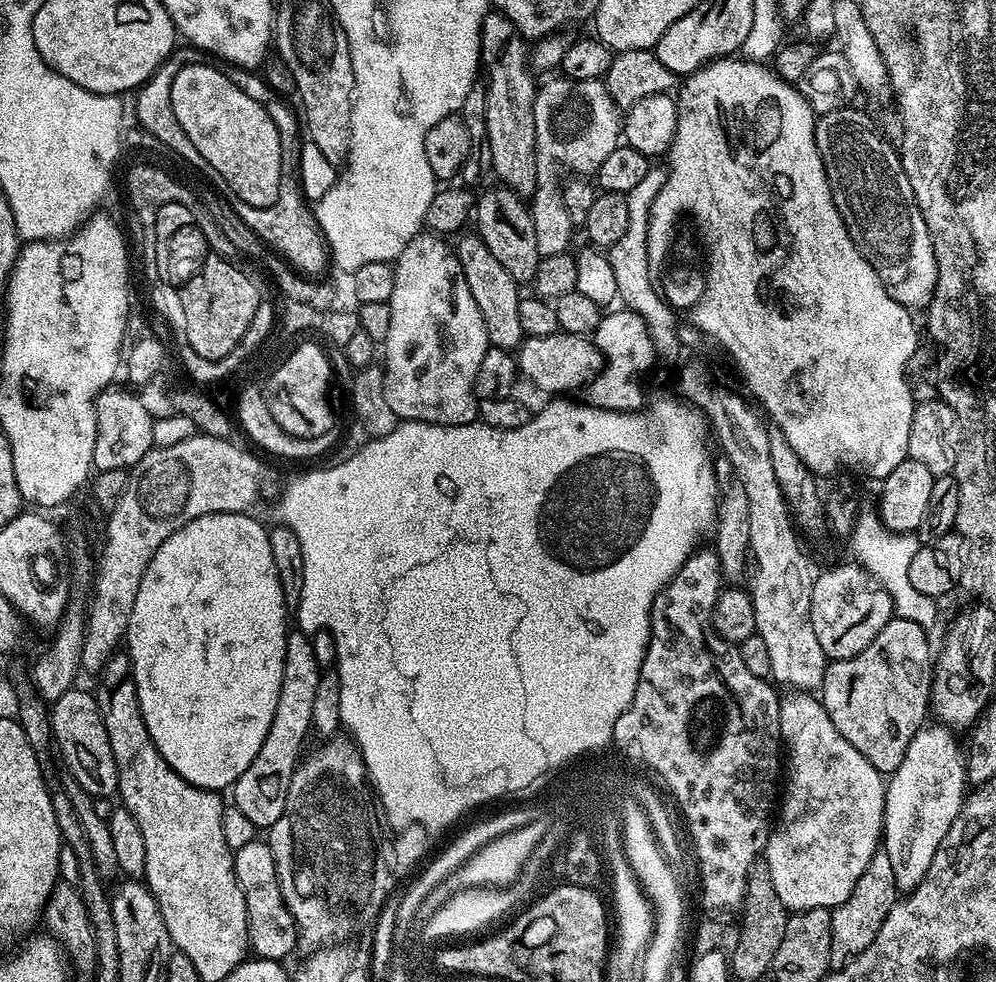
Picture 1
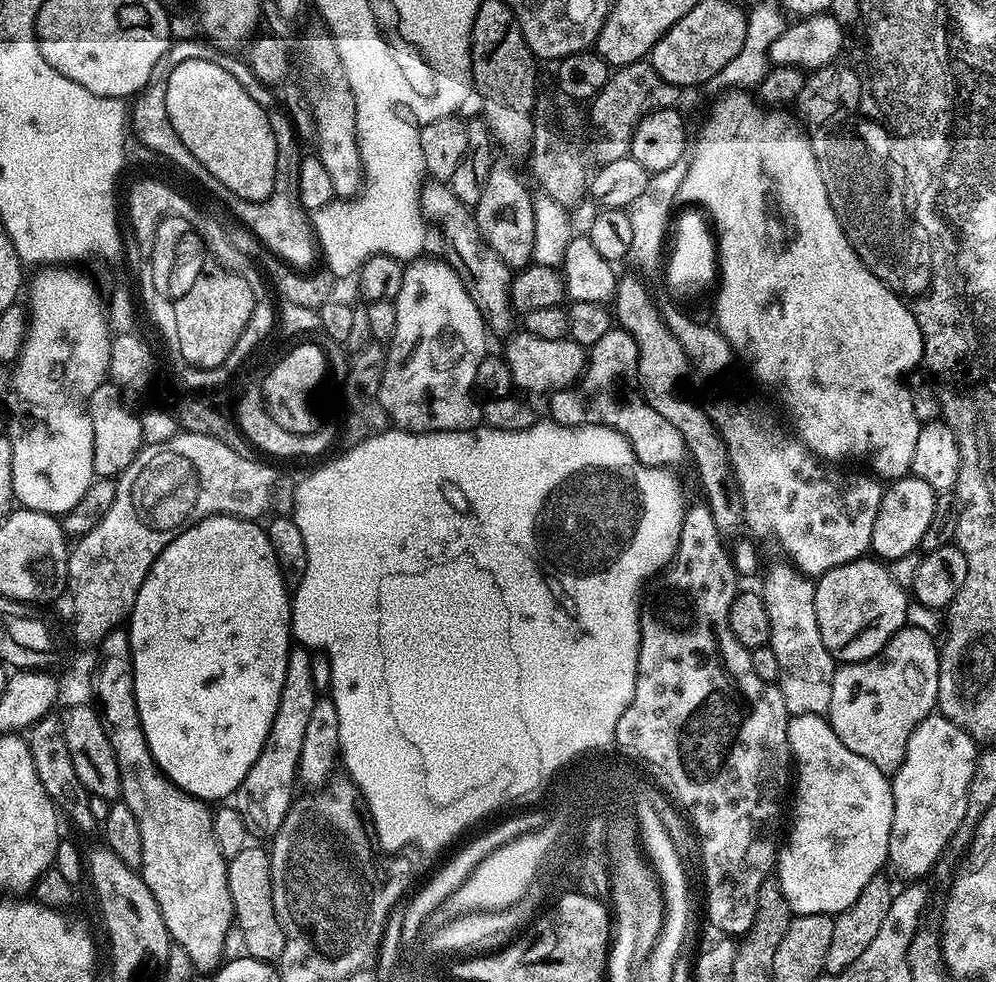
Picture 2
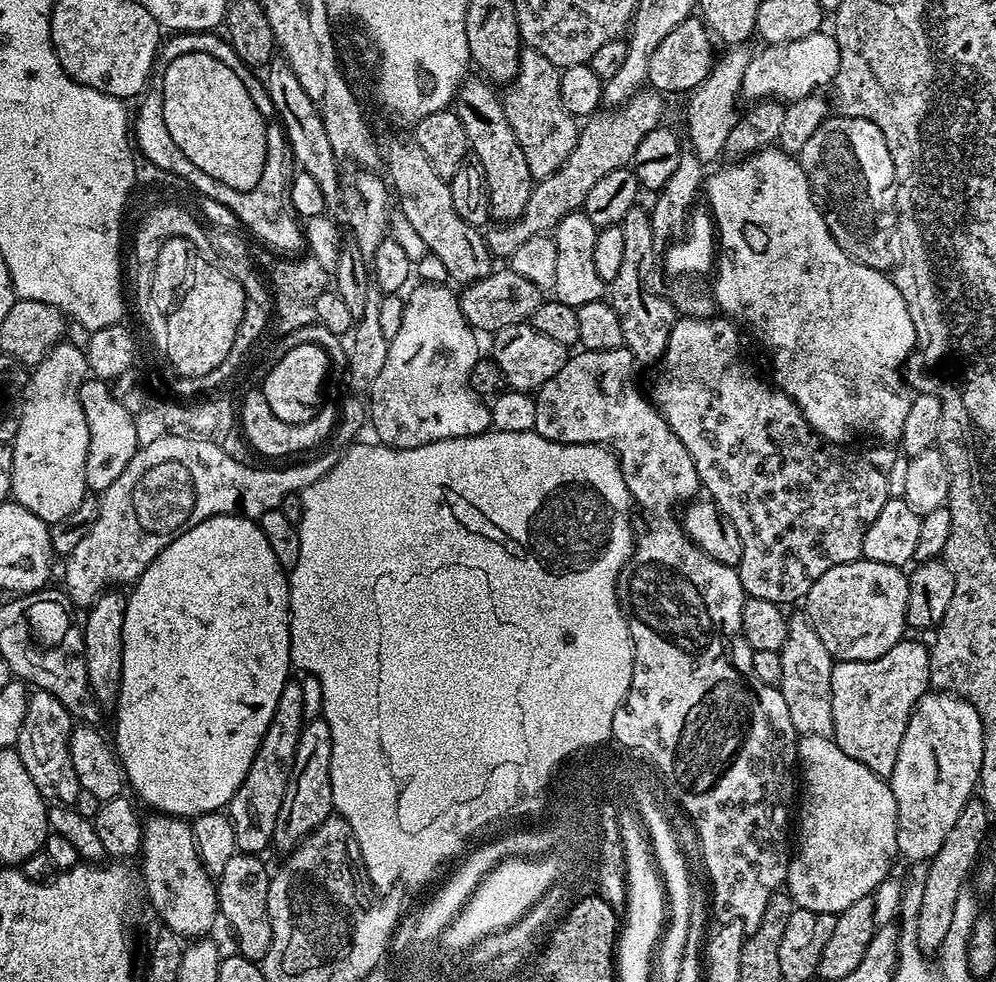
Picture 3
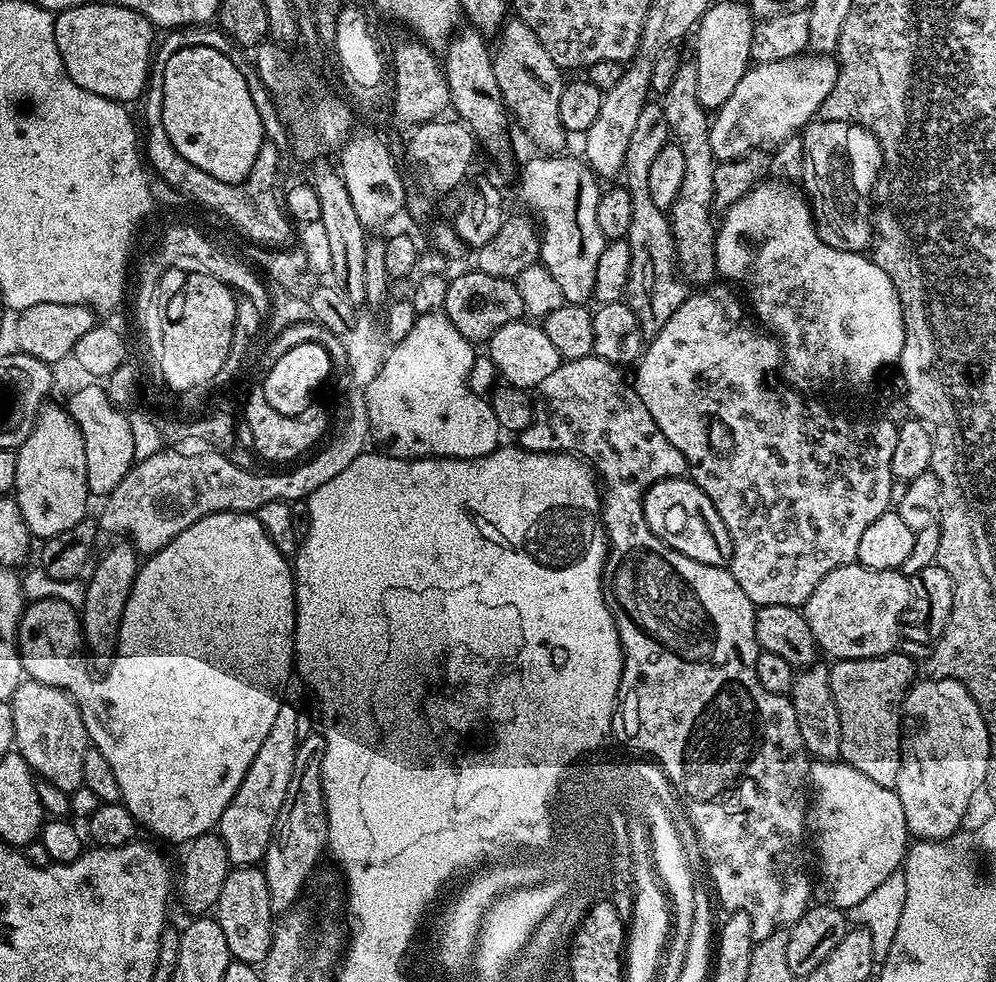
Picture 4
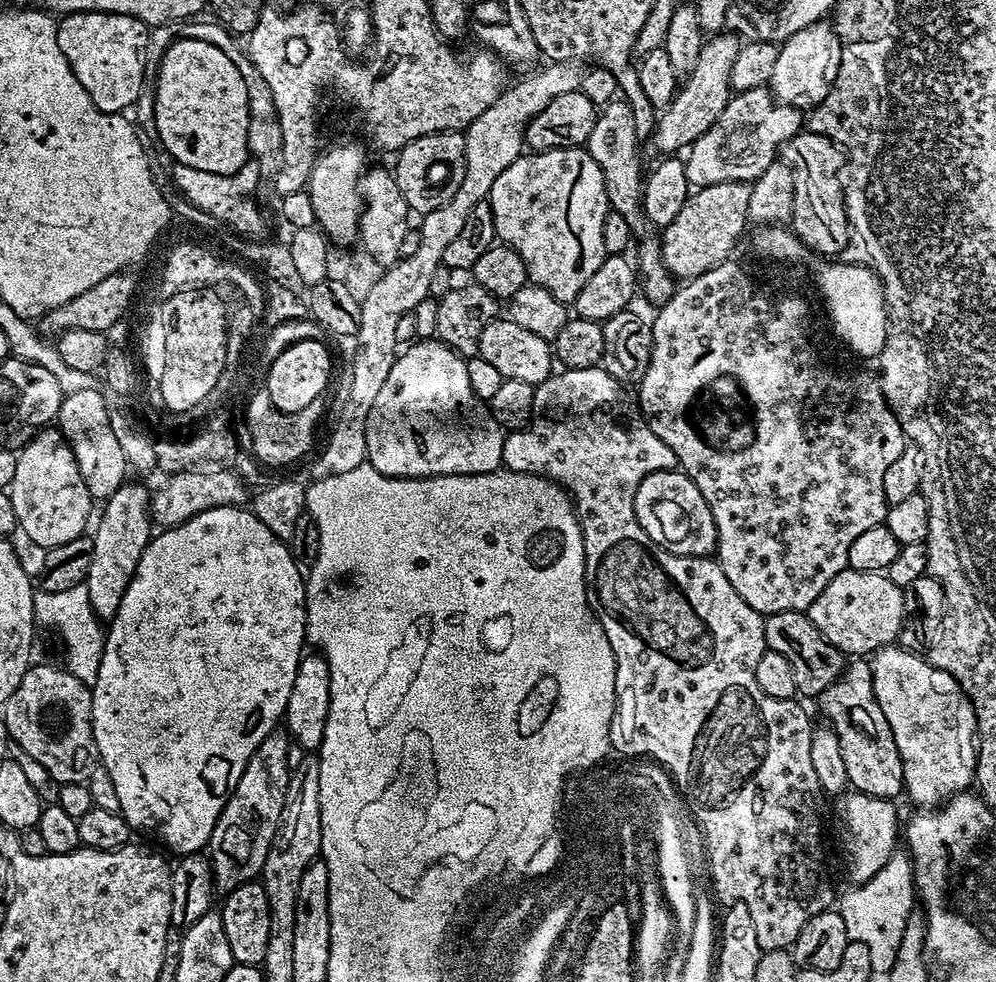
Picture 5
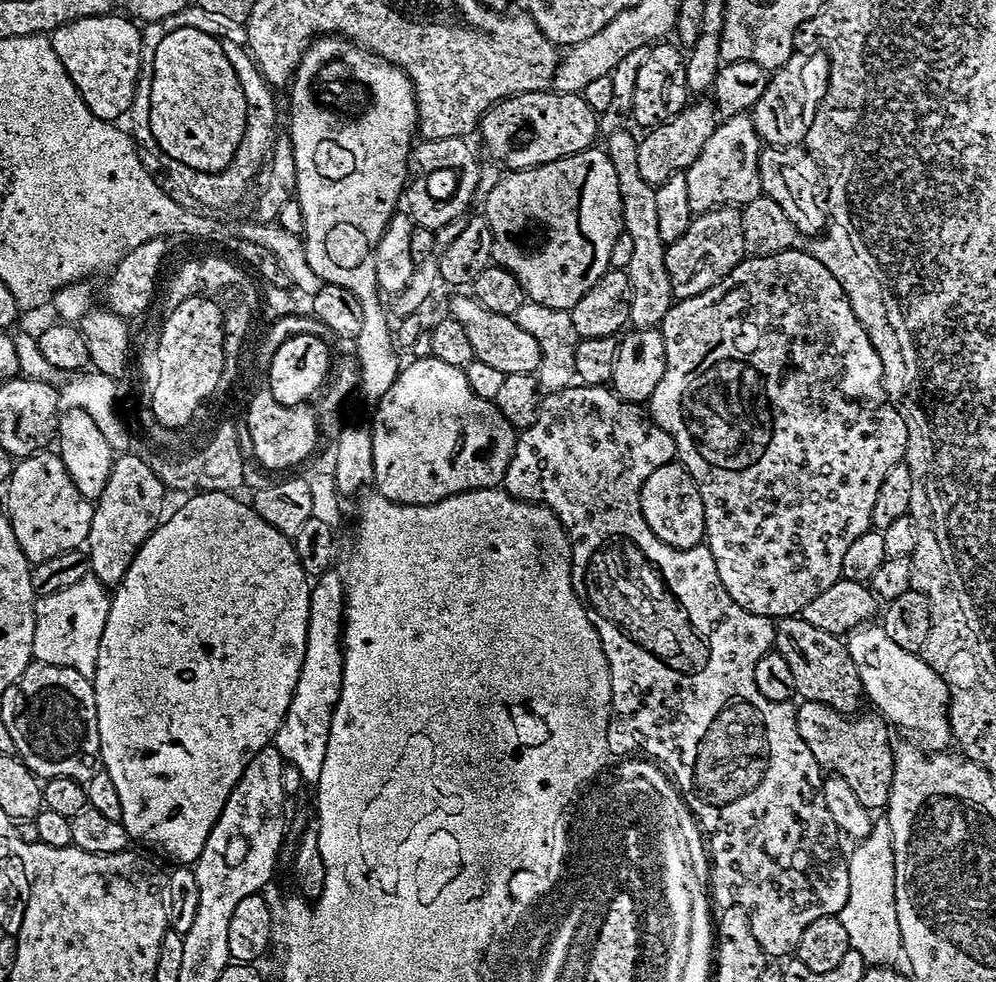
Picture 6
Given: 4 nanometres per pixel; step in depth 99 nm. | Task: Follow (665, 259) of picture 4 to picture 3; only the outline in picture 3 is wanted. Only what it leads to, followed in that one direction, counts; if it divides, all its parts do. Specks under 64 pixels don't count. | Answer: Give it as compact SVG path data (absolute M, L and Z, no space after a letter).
M637 206L630 209L626 218L619 224L622 230L624 252L622 267L610 282L606 296L610 301L614 314L618 314L618 323L622 326L624 347L630 350L633 361L637 365L655 365L664 356L666 346L670 342L670 330L674 323L674 309L664 296L651 292L644 285L644 272L640 264L652 264L658 260L654 250L651 234L651 218L649 209Z

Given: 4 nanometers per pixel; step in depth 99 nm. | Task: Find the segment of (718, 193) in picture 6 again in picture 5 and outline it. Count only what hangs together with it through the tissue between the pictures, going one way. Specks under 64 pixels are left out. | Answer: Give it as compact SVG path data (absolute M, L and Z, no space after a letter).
M767 87L735 93L718 121L689 147L685 159L689 185L697 188L726 181L751 183L775 163L780 146L796 136L803 124L803 113L791 105L776 106L775 97Z

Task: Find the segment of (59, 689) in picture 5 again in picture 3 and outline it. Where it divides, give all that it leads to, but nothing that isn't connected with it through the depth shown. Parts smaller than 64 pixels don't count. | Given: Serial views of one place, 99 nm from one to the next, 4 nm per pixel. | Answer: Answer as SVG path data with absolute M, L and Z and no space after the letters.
M37 691L31 701L26 718L22 722L20 737L14 745L22 758L34 786L38 786L45 801L57 804L75 805L82 791L78 774L74 774L74 762L70 758L70 738L74 727L74 717L49 692Z

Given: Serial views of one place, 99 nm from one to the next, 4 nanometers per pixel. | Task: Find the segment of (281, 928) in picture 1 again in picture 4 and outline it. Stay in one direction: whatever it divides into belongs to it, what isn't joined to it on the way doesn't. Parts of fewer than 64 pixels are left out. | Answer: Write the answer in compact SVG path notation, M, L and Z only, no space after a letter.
M236 866L229 871L226 882L222 882L222 890L214 905L214 919L222 934L226 934L226 946L229 957L233 961L253 966L263 965L272 945L274 931L274 915L271 910L270 888L266 884L264 869L260 866Z

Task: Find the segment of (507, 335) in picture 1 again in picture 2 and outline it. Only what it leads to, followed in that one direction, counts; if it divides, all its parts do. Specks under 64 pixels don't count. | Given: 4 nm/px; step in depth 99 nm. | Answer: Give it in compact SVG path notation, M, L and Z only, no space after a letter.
M428 182L420 189L420 199L418 201L419 210L422 213L425 221L434 223L440 227L440 236L444 239L444 248L448 251L446 262L456 271L458 278L462 282L462 286L470 294L470 298L474 302L474 306L480 312L480 317L483 318L485 325L489 329L492 328L496 332L504 332L508 334L513 331L512 319L514 313L511 305L508 302L508 287L512 282L513 273L504 264L502 258L495 253L493 249L483 240L482 234L476 225L473 216L473 209L460 197L456 196L447 183L444 182Z

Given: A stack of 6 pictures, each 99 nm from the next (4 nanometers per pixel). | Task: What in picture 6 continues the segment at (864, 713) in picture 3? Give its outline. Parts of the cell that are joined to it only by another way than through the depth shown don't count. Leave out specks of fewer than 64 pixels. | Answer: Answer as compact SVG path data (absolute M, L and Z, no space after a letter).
M813 700L803 701L796 708L798 732L802 734L802 740L806 742L806 746L810 746L810 754L814 754L821 769L846 778L846 782L850 782L850 790L854 790L854 794L858 794L858 802L862 802L862 806L866 806L870 810L877 810L876 808L884 810L887 809L892 786L894 744L893 741L888 741L889 725L879 715L864 715L860 714L855 718L849 718L845 713L835 712L830 706L819 704Z

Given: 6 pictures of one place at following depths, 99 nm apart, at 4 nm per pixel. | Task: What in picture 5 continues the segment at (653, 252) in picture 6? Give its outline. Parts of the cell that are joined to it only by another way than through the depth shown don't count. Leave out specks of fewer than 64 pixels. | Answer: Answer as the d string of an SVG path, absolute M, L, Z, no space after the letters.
M617 98L599 109L586 147L590 158L594 158L602 170L611 211L629 218L639 217L644 203L646 176L643 171L640 173L639 144L642 144L642 137L634 134L634 110L627 100Z

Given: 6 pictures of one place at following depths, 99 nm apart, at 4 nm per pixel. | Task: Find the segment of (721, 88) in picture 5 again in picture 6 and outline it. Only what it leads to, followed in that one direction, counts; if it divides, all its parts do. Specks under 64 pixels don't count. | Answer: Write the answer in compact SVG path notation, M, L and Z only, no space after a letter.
M700 98L689 103L674 118L656 128L647 129L637 143L638 172L653 186L666 182L675 172L684 172L702 153L706 140L714 134L718 125L718 109L711 99Z

